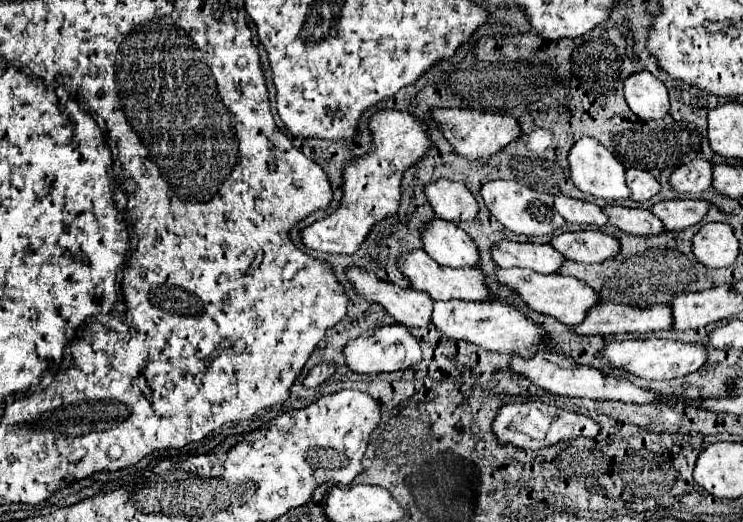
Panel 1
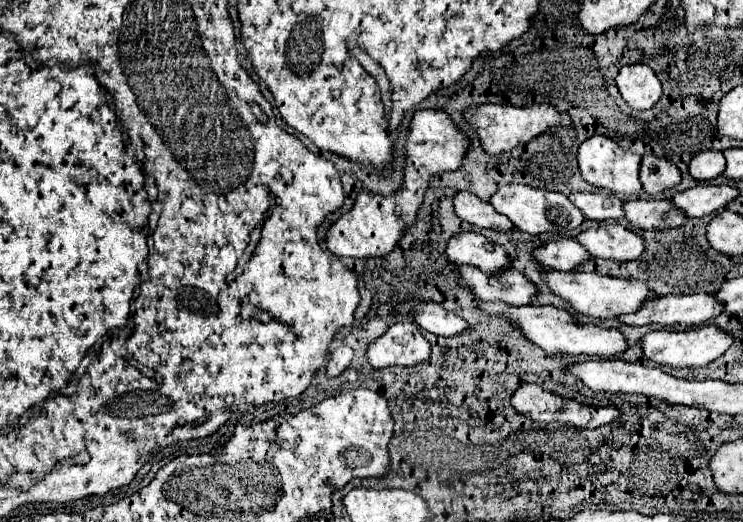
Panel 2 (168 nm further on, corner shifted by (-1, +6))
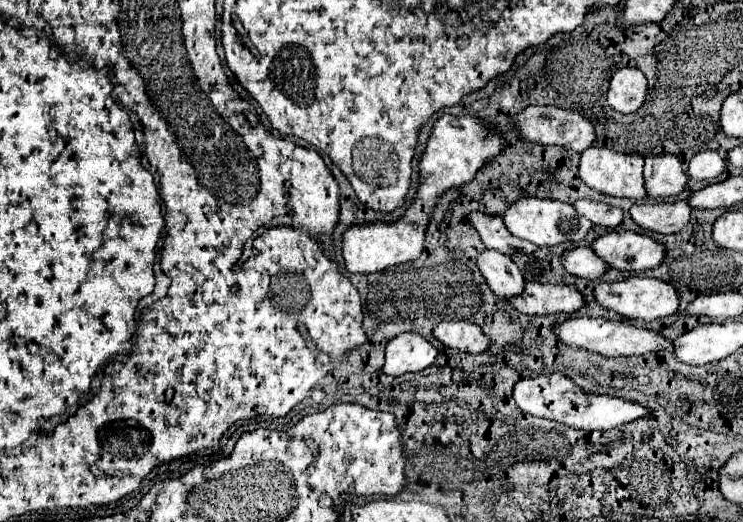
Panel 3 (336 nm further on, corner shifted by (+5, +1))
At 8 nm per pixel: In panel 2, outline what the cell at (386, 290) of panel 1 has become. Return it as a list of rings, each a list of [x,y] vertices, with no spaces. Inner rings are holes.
[[[421,302],[415,306],[415,322],[437,336],[455,336],[469,328],[461,316],[445,310],[435,302]]]

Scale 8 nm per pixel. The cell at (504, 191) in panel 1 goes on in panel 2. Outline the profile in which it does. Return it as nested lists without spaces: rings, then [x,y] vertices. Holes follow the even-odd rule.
[[[507,184],[499,188],[499,192],[495,192],[495,196],[491,198],[491,204],[497,208],[497,212],[505,214],[521,232],[527,232],[527,234],[545,234],[545,232],[567,234],[579,228],[581,222],[585,220],[583,212],[565,194],[531,188],[523,184]]]

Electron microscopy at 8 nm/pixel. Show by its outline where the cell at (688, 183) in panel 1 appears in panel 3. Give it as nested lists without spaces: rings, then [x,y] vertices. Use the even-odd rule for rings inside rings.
[[[701,151],[689,161],[689,177],[693,179],[715,179],[725,171],[725,159],[717,151]]]

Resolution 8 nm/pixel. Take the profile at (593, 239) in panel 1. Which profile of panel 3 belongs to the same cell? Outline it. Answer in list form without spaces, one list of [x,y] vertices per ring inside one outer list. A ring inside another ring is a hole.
[[[633,231],[603,233],[593,241],[591,247],[609,267],[629,273],[659,267],[665,253],[661,243]]]

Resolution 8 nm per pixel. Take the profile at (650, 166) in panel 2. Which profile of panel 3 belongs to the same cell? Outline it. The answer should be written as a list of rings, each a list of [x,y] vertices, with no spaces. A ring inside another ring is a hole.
[[[647,155],[643,175],[645,189],[651,199],[677,195],[687,185],[687,175],[675,155]]]

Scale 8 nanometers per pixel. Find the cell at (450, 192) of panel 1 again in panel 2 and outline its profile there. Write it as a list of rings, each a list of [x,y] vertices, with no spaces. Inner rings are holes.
[[[459,192],[459,196],[455,196],[455,214],[479,228],[499,232],[513,230],[513,222],[507,220],[507,216],[499,214],[489,202],[483,202],[477,196],[471,196],[469,192]]]

